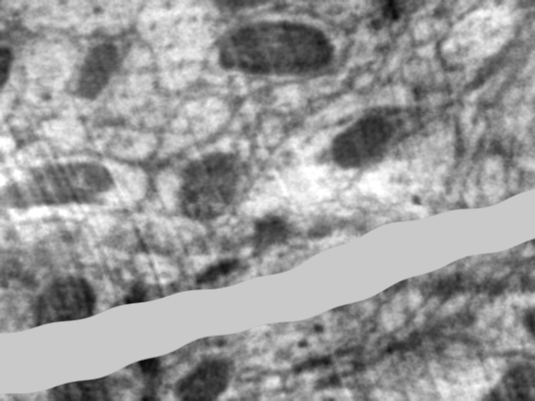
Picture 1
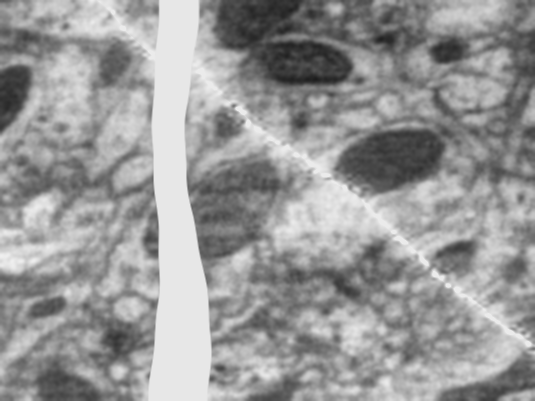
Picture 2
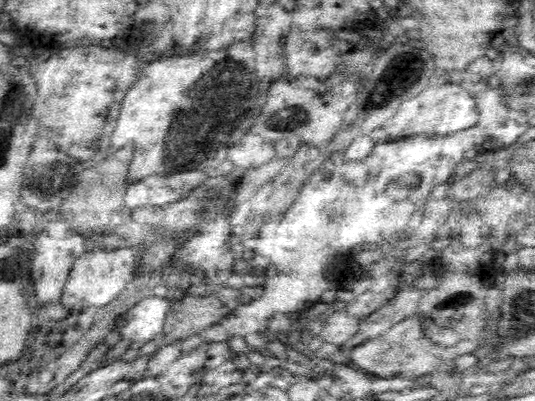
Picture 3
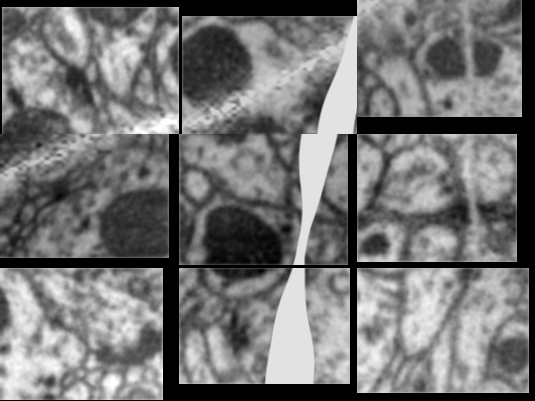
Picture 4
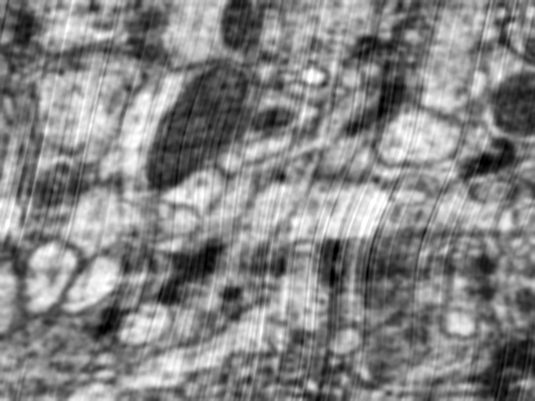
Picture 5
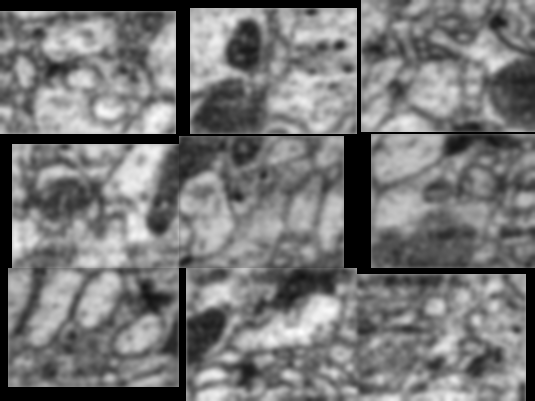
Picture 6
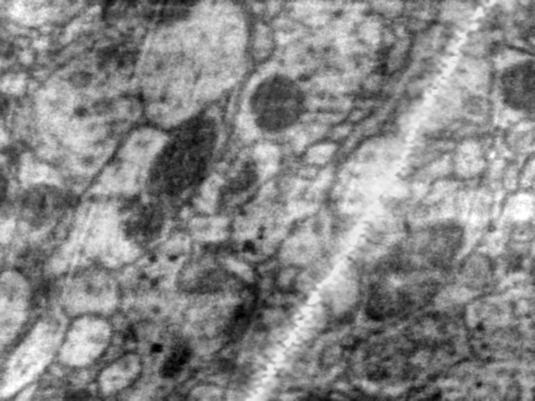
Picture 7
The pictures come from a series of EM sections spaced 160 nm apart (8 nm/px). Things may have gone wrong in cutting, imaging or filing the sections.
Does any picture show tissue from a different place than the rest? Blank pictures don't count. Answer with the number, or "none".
4

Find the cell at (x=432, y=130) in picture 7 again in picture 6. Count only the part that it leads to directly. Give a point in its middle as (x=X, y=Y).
(x=437, y=88)

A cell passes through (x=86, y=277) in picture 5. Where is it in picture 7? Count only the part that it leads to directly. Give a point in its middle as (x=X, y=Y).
(x=88, y=336)

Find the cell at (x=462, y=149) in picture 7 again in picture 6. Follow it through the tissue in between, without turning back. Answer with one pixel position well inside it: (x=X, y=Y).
(x=480, y=183)

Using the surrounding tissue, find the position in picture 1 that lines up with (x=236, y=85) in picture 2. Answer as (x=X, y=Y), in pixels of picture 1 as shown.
(x=220, y=76)

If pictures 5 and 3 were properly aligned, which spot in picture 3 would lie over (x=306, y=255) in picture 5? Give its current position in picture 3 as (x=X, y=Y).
(x=306, y=260)

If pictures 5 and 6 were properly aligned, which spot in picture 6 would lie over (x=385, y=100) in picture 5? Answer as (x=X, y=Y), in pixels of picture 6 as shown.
(x=387, y=95)

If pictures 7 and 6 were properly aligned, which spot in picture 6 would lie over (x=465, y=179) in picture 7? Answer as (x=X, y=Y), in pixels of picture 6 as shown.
(x=473, y=188)

